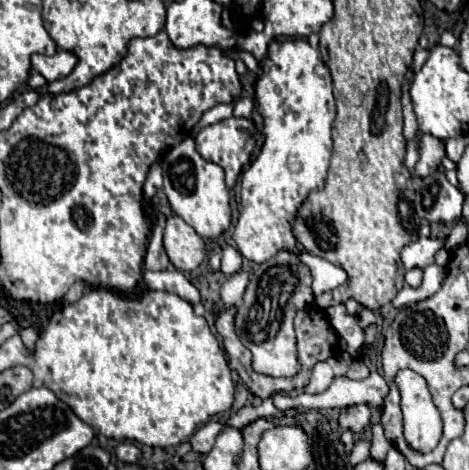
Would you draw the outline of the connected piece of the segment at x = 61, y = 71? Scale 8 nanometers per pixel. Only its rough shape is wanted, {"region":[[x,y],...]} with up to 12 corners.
{"region":[[68,51],[32,55],[30,63],[48,83],[64,79],[78,59]]}

